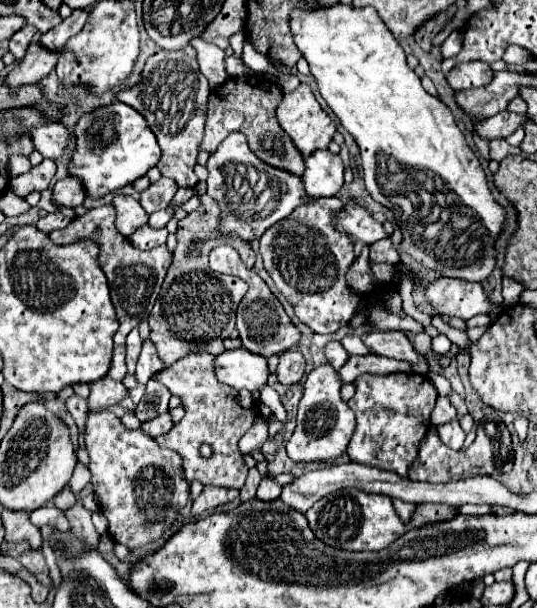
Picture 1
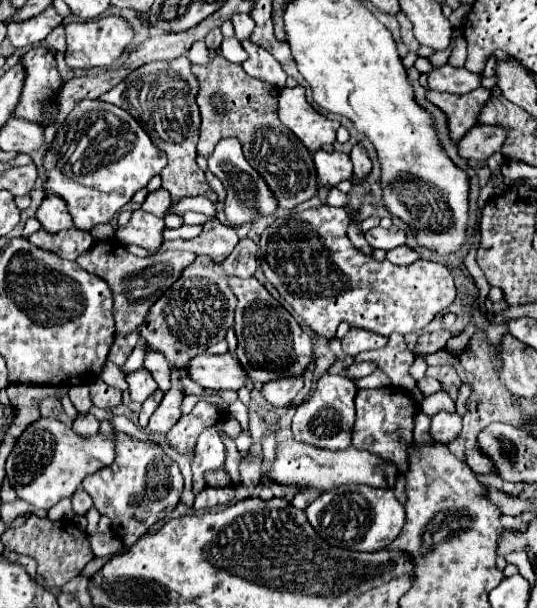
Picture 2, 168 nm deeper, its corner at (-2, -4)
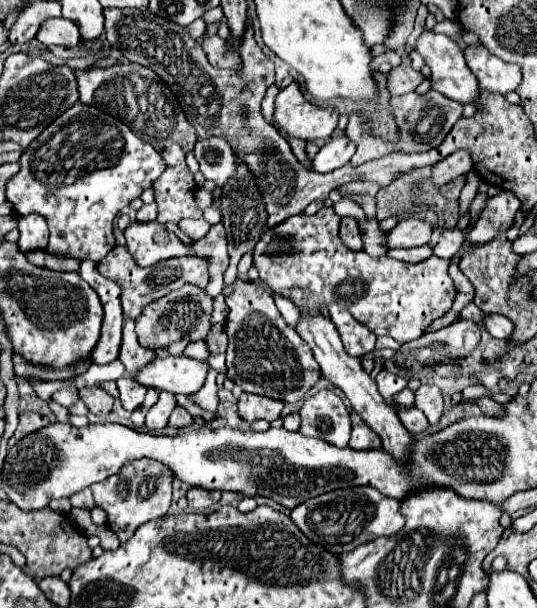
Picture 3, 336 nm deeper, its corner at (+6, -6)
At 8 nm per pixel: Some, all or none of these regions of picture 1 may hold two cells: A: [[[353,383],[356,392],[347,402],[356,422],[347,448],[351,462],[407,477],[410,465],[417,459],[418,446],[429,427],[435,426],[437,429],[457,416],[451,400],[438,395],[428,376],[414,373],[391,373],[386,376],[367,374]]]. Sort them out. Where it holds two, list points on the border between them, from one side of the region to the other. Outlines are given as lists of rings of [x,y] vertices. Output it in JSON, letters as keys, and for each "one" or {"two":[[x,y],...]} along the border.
{"A":{"two":[[439,396],[429,413],[429,423],[431,425]]}}

